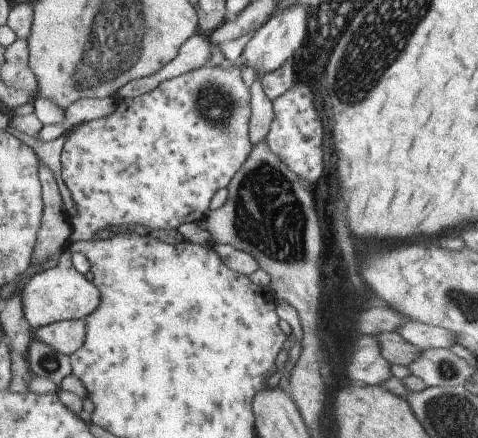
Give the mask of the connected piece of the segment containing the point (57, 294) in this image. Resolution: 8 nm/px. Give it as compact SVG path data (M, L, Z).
M67 246L55 267L37 273L24 289L24 310L26 319L33 330L58 323L59 321L85 320L102 304L102 292L94 281L89 281L71 262L70 248Z

